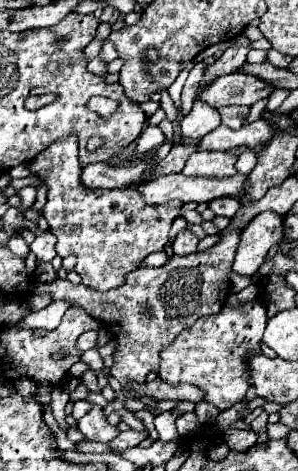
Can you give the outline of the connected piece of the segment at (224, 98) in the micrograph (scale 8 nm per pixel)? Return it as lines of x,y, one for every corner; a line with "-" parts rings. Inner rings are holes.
234,72
216,78
208,86
202,88
202,92
196,96
196,100
206,102
212,108
222,108
222,106
234,106
234,104
244,104
252,106
254,102
266,98
272,94
272,86
260,78
-
212,100
212,102
210,102

